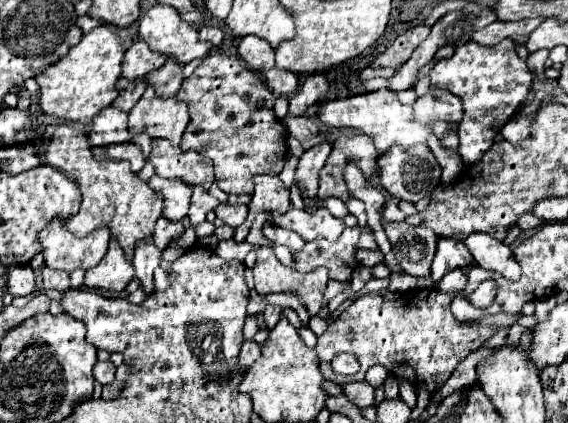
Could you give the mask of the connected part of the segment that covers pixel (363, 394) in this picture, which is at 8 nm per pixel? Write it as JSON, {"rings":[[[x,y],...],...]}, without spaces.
{"rings":[[[358,381],[358,383],[348,383],[344,385],[344,395],[356,403],[358,407],[372,407],[374,405],[374,387],[368,385],[366,381]]]}

